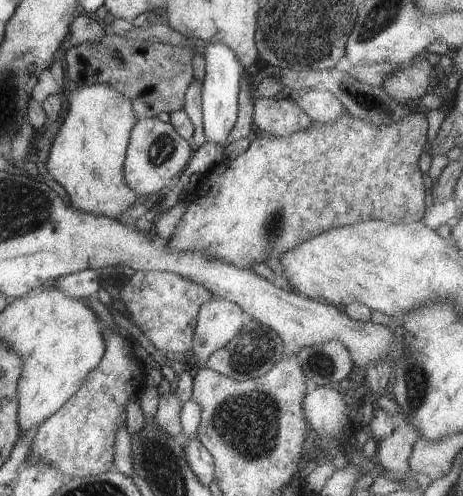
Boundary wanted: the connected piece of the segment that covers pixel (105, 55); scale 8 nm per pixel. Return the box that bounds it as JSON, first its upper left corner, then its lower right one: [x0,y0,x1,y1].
[64,29,193,120]

